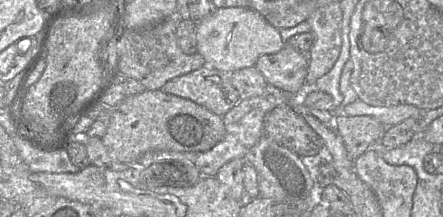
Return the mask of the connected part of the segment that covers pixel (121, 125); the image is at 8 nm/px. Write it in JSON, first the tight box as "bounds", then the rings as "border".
{"bounds":[101,90,224,165],"border":[[[145,90],[127,96],[111,111],[107,131],[101,139],[112,159],[133,165],[149,151],[206,152],[224,136],[223,116],[186,98],[162,90]]]}

